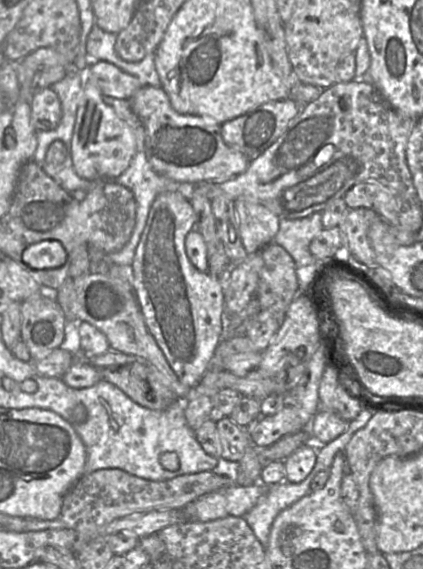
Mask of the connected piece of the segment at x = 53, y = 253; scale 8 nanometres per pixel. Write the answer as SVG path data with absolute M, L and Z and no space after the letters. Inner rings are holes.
M43 240L26 248L21 263L32 272L38 269L51 269L63 265L67 252L57 240Z

